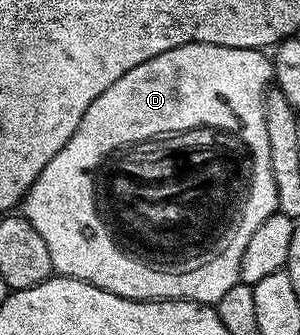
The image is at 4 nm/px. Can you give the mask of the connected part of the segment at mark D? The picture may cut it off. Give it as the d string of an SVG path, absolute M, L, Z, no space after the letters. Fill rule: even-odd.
M185 44L172 50L164 50L164 54L156 54L156 58L148 58L148 62L140 62L136 70L128 70L120 82L112 82L96 102L88 106L84 118L80 118L80 126L76 126L76 134L64 142L64 150L40 170L36 182L26 191L20 205L21 215L27 222L36 226L36 234L44 238L44 246L48 246L48 254L52 258L54 272L60 276L71 276L77 280L88 282L100 290L108 290L120 298L129 300L187 300L201 304L218 305L227 290L232 290L240 282L240 258L244 254L244 246L252 238L252 233L272 213L278 211L276 202L276 182L272 182L272 166L268 158L268 129L264 127L264 102L266 93L274 79L271 57L257 48L229 48L215 44ZM210 127L215 130L223 128L234 136L239 136L246 143L250 156L254 159L254 172L249 173L250 189L246 191L246 201L234 228L229 242L221 252L208 262L187 267L187 272L169 272L166 268L153 268L134 256L129 256L124 249L118 248L116 241L110 237L104 221L98 217L96 200L96 176L90 171L101 169L109 152L117 150L121 144L138 144L148 142L152 134L162 134L163 128Z

